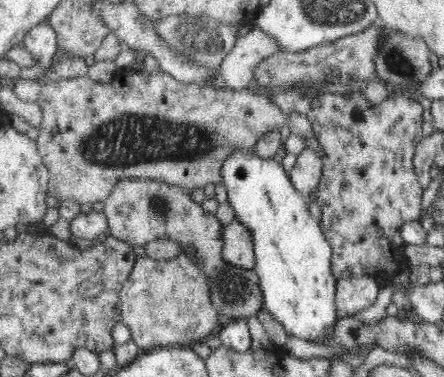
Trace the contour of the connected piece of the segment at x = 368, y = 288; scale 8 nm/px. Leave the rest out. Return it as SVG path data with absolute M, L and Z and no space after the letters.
M365 275L359 278L337 278L334 301L338 317L353 317L373 306L379 294L378 283L375 278Z

